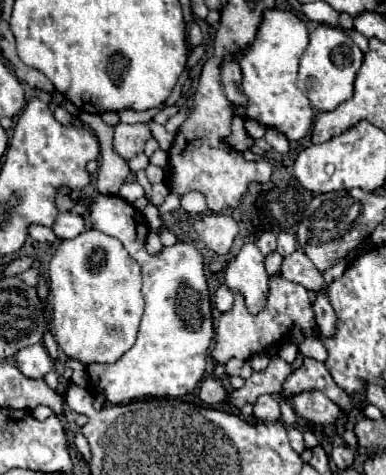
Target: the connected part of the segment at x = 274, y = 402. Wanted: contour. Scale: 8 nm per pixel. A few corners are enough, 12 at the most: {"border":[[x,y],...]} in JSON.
{"border":[[263,394],[253,406],[259,422],[281,418],[279,400]]}

